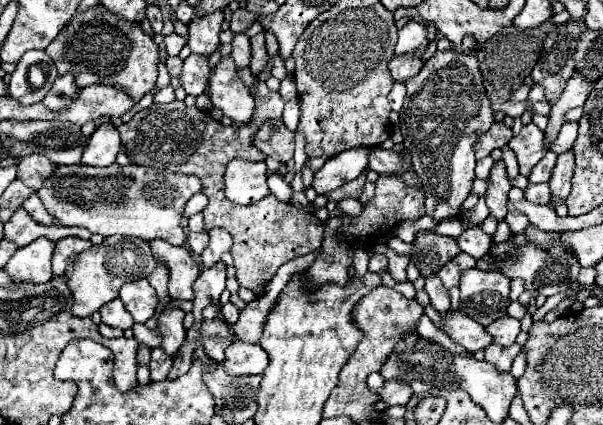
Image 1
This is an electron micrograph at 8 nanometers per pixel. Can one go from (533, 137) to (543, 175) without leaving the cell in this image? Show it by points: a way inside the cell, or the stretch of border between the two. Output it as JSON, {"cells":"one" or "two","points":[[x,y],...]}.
{"cells":"two","points":[[528,177],[529,174],[531,174],[532,169],[543,159],[543,156],[545,156],[549,149]]}

